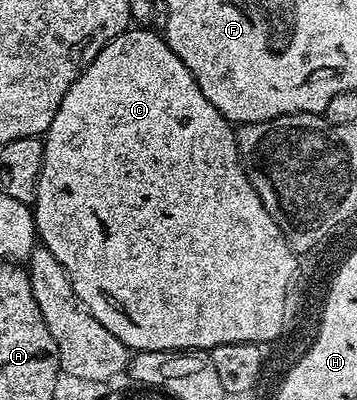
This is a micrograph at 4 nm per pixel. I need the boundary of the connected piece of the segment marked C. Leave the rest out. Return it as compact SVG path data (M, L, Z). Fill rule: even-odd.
M132 26L129 27L128 31L118 34L118 38L111 40L96 55L94 62L90 62L90 66L86 66L86 70L76 79L74 86L70 86L70 90L66 90L66 98L62 98L62 106L58 106L58 114L54 114L54 122L50 122L48 131L44 133L42 139L44 142L44 161L42 162L38 194L34 205L36 235L39 243L46 250L50 250L50 254L54 254L54 258L58 258L58 262L62 262L62 266L70 278L70 286L74 286L74 294L78 294L82 306L86 306L86 310L90 310L90 314L94 314L94 318L98 318L98 322L102 322L102 326L106 326L106 330L110 330L110 334L114 334L114 338L118 338L118 342L122 342L127 348L136 352L187 352L189 350L211 350L226 342L255 344L257 340L268 340L269 334L275 333L278 328L276 318L282 312L284 283L291 256L290 250L286 248L286 238L282 234L278 222L274 222L274 218L270 218L270 210L266 210L266 206L262 206L262 198L258 198L258 194L242 166L233 125L229 124L225 116L218 114L218 110L214 110L214 106L210 106L206 94L202 94L202 90L198 90L198 82L194 82L194 74L190 74L190 70L186 70L182 58L178 58L178 54L174 54L174 50L170 50L163 35L144 26Z

